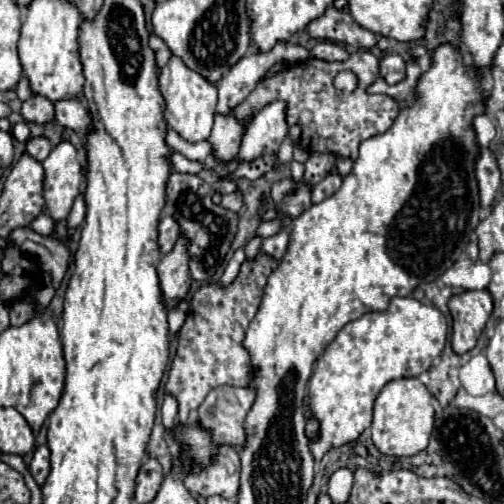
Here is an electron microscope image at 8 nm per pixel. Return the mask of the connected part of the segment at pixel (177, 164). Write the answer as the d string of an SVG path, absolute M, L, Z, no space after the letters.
M172 152L172 156L170 156L170 160L172 160L172 166L174 166L174 170L176 172L188 172L188 174L198 174L204 166L202 164L198 164L198 162L194 162L194 160L188 160L186 156L182 156L180 152Z

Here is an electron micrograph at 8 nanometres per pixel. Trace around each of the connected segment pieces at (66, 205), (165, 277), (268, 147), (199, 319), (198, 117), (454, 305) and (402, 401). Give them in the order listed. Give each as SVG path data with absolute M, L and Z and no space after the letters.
M60 142L42 162L46 170L44 200L46 212L52 220L66 220L74 198L82 188L82 166L78 162L76 148L70 142Z
M180 234L178 242L174 244L174 248L162 256L160 264L158 264L158 278L160 278L160 288L164 292L164 300L168 308L174 308L174 304L182 298L186 298L188 288L190 288L190 270L188 270L188 244L190 240Z
M274 102L252 118L240 144L238 162L252 162L260 156L278 152L284 136L288 134L284 110L286 110L284 102Z
M258 254L254 260L244 260L236 280L228 286L206 284L196 290L190 300L190 312L178 332L178 350L172 360L166 394L172 394L178 402L178 424L188 426L190 410L198 408L206 394L216 386L248 386L256 370L250 364L250 354L242 346L246 328L254 318L262 288L268 276L278 266L278 260L268 254Z
M172 56L168 64L160 70L160 92L166 100L166 122L188 142L206 140L212 130L212 120L216 112L216 84L206 80L202 74L190 70L182 58Z
M466 290L454 294L448 302L452 314L452 348L456 354L472 350L492 314L492 298L488 290Z
M398 378L388 382L376 398L374 420L372 420L372 442L388 456L414 456L422 452L434 428L434 406L432 394L418 378Z

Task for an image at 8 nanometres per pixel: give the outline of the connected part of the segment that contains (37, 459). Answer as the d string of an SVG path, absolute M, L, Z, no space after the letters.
M46 444L38 446L34 456L32 456L32 462L30 462L30 472L34 476L34 480L42 486L46 482L46 476L50 472L50 450Z

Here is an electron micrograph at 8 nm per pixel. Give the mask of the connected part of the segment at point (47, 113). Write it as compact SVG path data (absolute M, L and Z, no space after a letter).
M30 96L24 106L22 106L22 116L28 122L36 122L36 124L44 124L54 120L54 106L50 104L50 100L46 96Z

